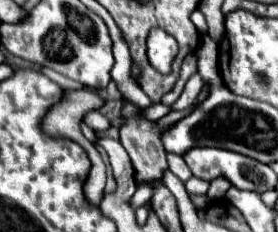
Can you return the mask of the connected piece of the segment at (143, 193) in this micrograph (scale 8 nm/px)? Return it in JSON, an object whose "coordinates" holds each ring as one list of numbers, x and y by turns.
{"coordinates":[[150,185,140,186,131,199,131,206,137,209,149,202,153,189]]}

